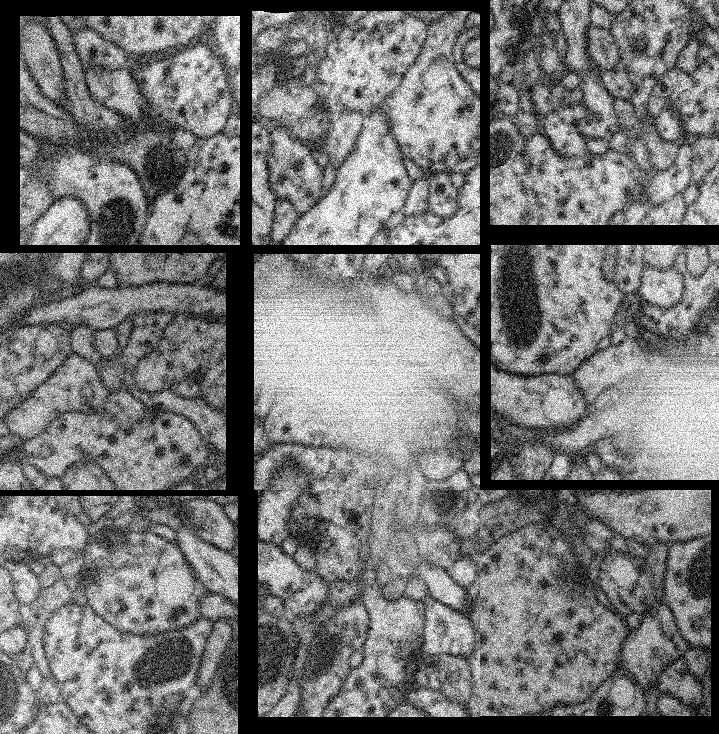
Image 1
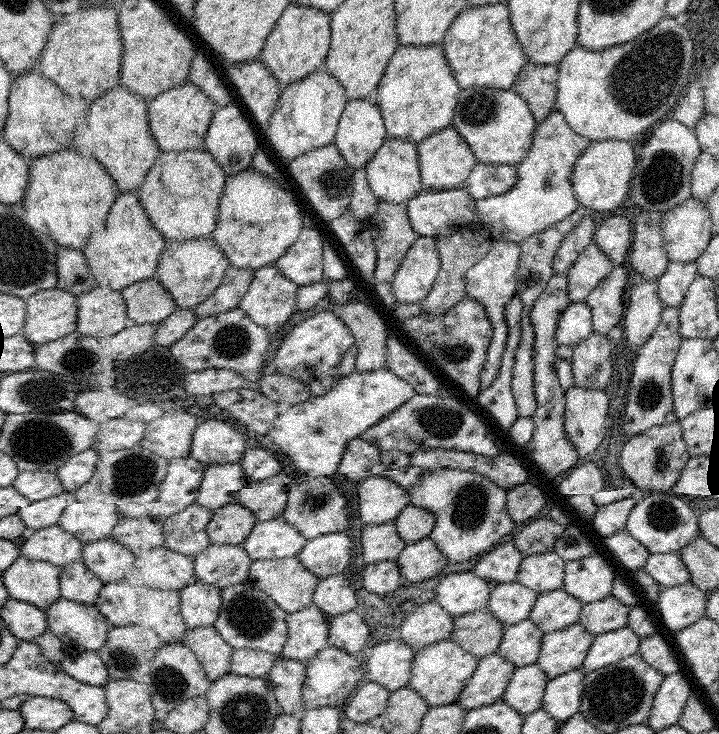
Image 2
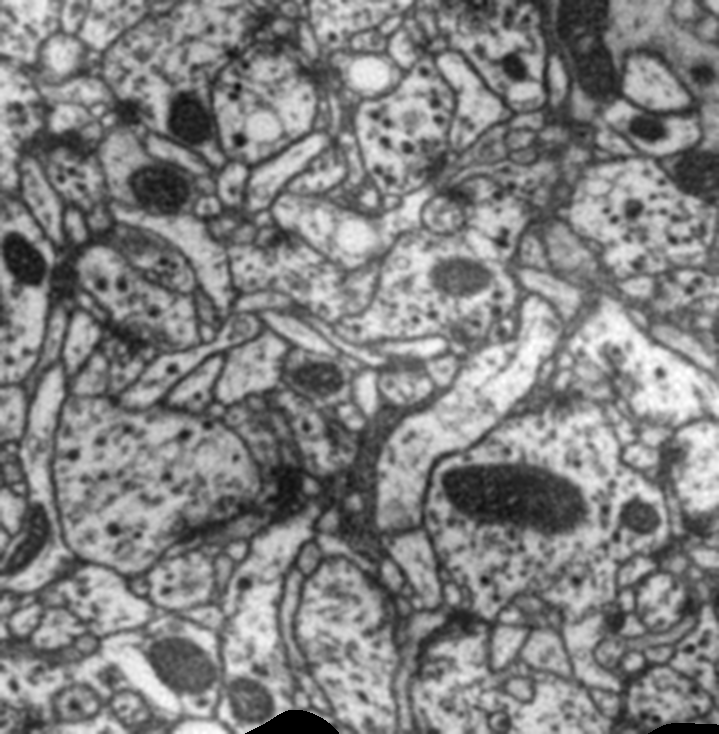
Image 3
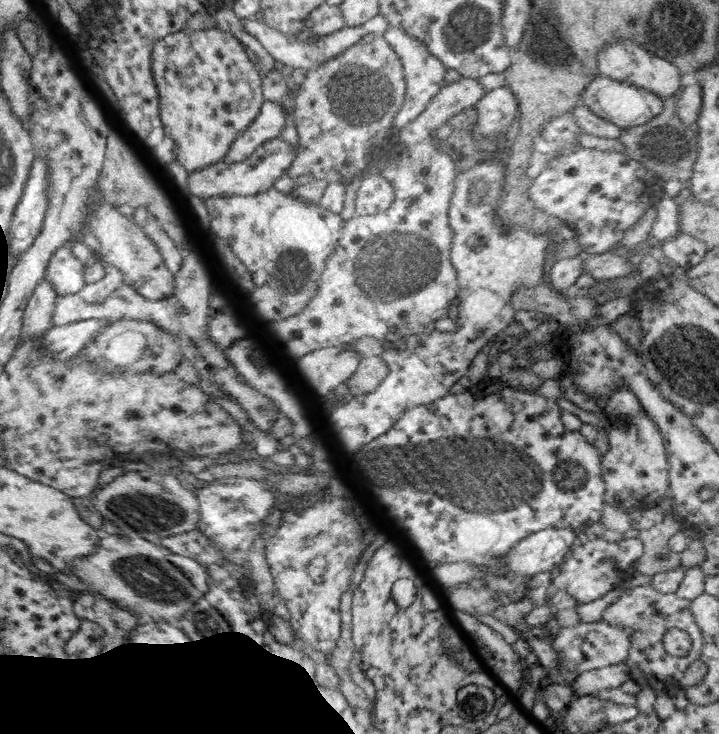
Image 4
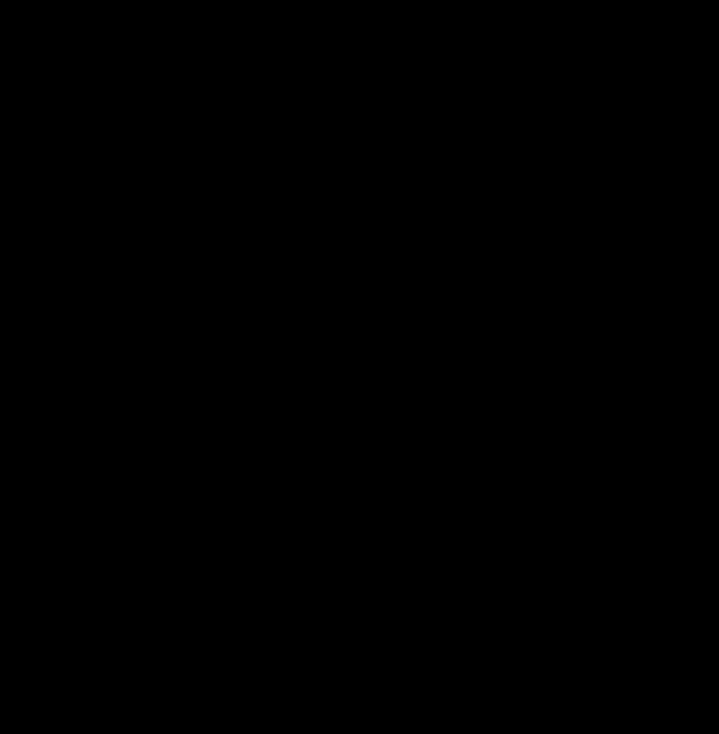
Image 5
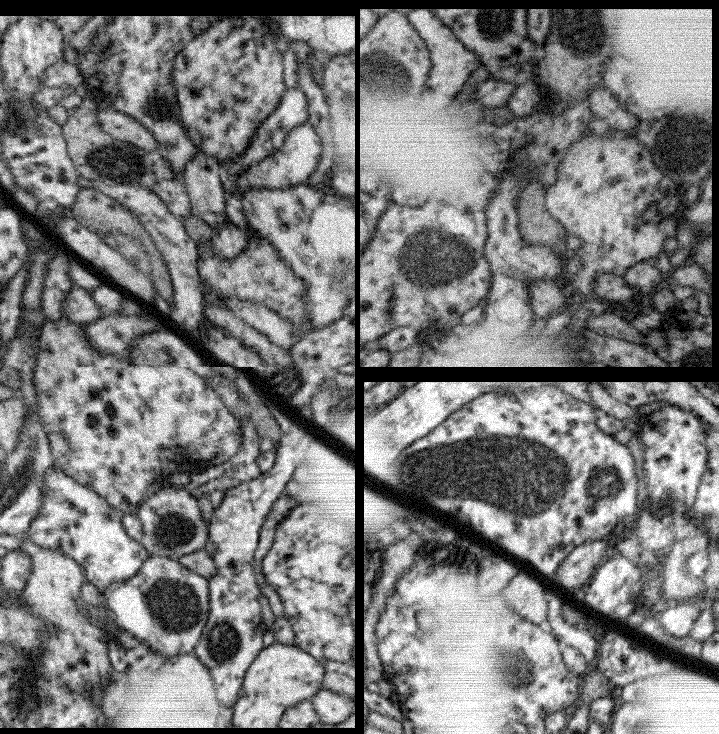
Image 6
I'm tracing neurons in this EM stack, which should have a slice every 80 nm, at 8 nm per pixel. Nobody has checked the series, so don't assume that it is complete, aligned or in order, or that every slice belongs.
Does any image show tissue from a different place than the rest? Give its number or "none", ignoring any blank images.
2

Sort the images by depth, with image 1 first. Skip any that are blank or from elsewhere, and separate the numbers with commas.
1, 3, 6, 4

